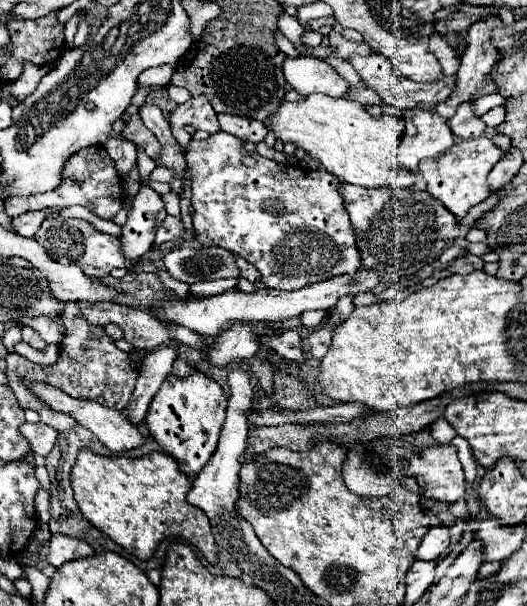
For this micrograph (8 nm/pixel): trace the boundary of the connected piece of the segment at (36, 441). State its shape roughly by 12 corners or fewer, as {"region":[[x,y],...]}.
{"region":[[25,422],[19,432],[31,452],[47,456],[57,440],[57,430],[45,422]]}

